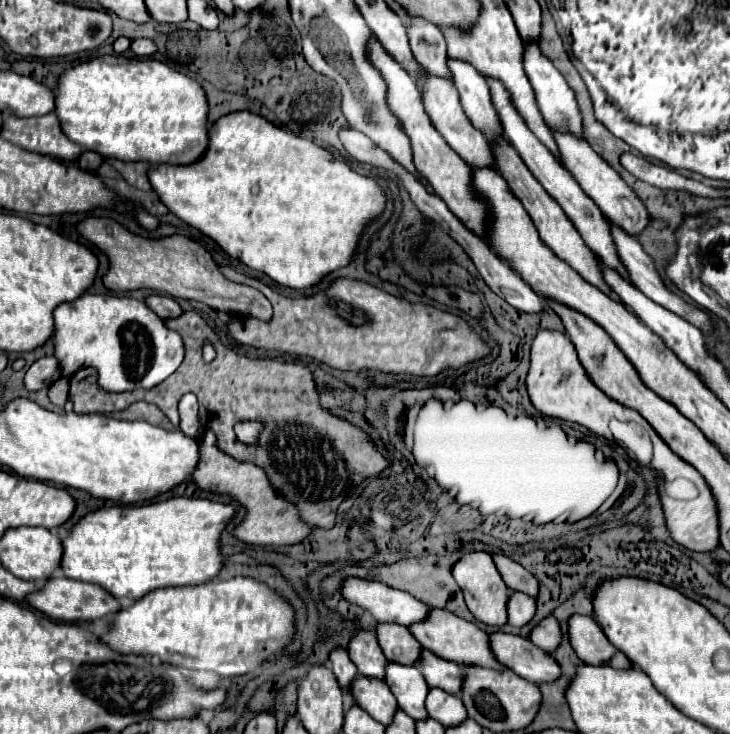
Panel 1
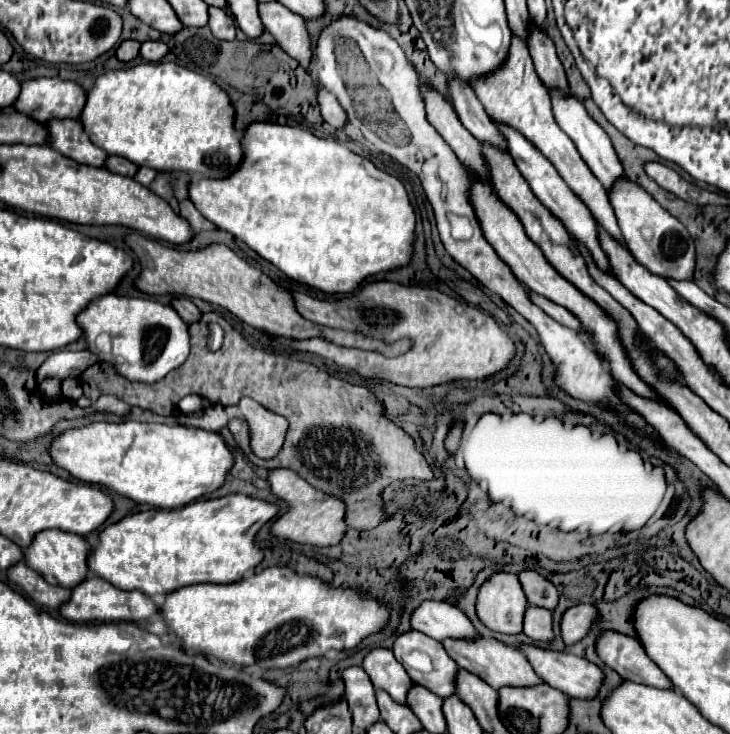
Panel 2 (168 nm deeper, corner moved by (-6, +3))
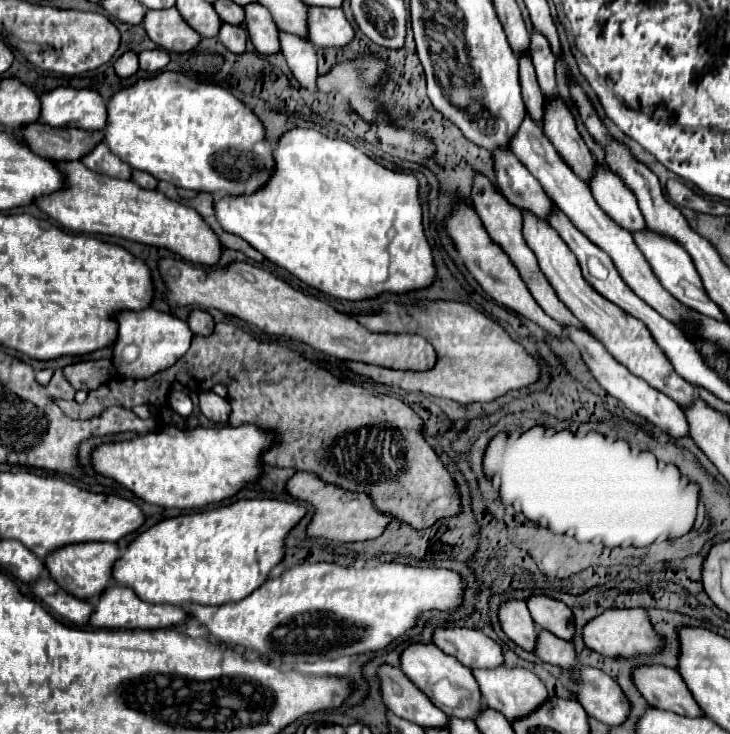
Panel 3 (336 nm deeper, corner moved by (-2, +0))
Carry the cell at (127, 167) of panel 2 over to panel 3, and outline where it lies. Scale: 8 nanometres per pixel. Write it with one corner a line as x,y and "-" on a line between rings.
134,170
134,172
132,172
132,180
134,180
138,186
146,188
146,190
156,190
156,186
158,186
158,180
156,180
154,176
142,172
142,170

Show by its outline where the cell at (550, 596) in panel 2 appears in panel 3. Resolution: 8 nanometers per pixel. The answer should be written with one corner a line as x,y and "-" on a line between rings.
532,596
528,600
528,610
542,630
548,630
558,638
572,642
576,634
574,616
564,602
558,602
548,596

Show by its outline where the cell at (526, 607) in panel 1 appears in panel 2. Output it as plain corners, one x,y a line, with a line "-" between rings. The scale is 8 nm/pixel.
528,607
524,613
524,633
534,641
550,641
552,635
552,611
544,607

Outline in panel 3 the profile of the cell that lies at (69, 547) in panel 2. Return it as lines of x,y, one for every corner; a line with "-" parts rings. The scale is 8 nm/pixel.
92,542
92,544
70,544
66,548
56,550
46,558
46,568
50,576
72,596
92,600
92,596
100,596
104,588
112,582
114,560
120,558
118,544
112,542

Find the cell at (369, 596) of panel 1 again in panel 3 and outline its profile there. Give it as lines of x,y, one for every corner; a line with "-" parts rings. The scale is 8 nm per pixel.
436,628
434,644
450,656
456,656
466,668
492,670
504,666
502,646
472,628

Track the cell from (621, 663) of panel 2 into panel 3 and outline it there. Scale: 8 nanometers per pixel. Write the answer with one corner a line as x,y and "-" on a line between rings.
638,666
634,670
634,682
642,696
660,710
676,712
680,716
698,718
704,712
698,708
688,686
684,686
682,676
666,666

